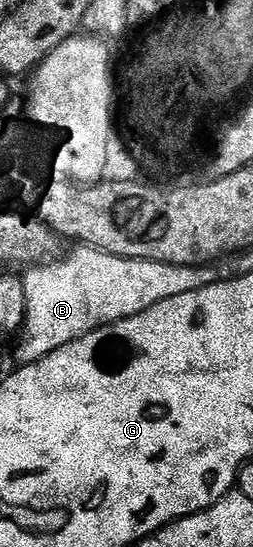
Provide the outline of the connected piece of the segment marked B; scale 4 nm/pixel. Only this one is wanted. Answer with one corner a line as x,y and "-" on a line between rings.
88,245
73,248
69,257
61,261
49,260
36,263
23,274
26,291
26,315
24,327
18,334
17,362
29,365
54,351
66,347
79,337
93,333
101,325
113,325
116,321
130,319
174,295
186,295
186,291
198,291
221,280
222,273
216,267
194,265
168,265
164,261
147,261
110,255

